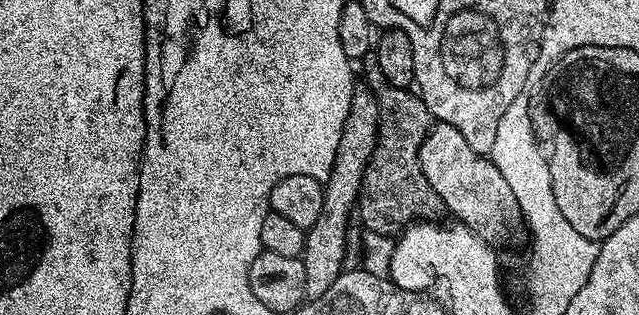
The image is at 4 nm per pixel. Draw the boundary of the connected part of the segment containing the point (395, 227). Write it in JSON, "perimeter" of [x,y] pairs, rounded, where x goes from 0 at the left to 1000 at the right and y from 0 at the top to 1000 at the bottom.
{"perimeter":[[[585,175],[576,178],[571,203],[573,267],[587,298],[593,343],[593,438],[568,546],[559,689],[568,698],[567,724],[573,737],[612,752],[629,740],[640,714],[679,705],[685,692],[681,686],[695,673],[690,632],[684,606],[671,594],[671,568],[665,568],[665,543],[659,543],[656,514],[656,470],[674,413],[678,375],[654,292],[623,283],[601,257]]]}

